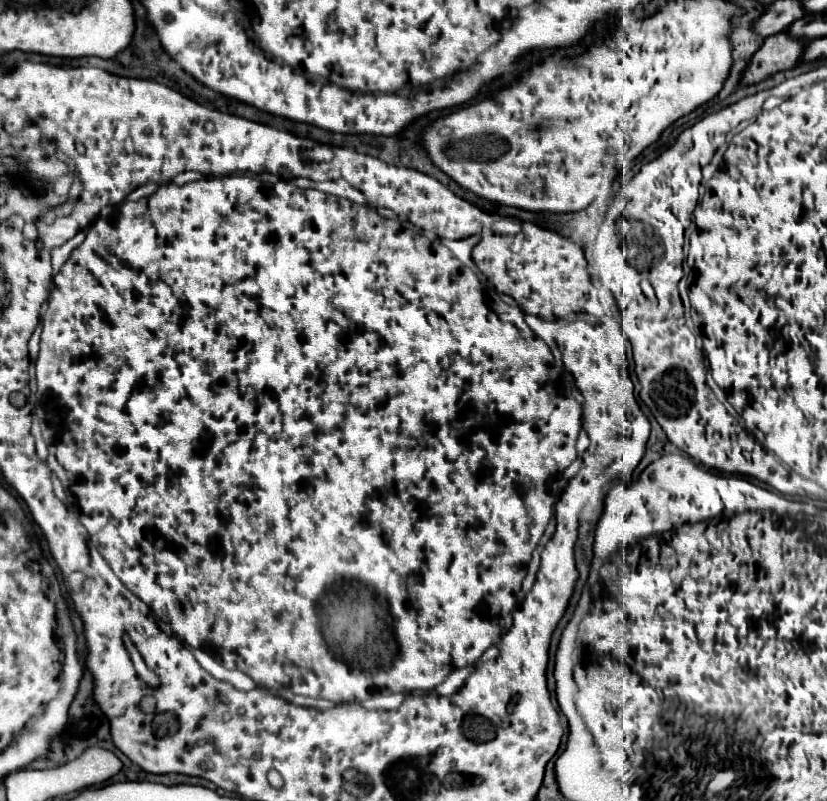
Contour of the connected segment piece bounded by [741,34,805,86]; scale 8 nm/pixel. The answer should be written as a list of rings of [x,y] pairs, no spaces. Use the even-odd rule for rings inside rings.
[[[787,34],[765,38],[765,44],[753,54],[749,66],[743,70],[741,86],[763,82],[781,70],[793,68],[801,58],[803,48],[805,40],[795,40]]]

